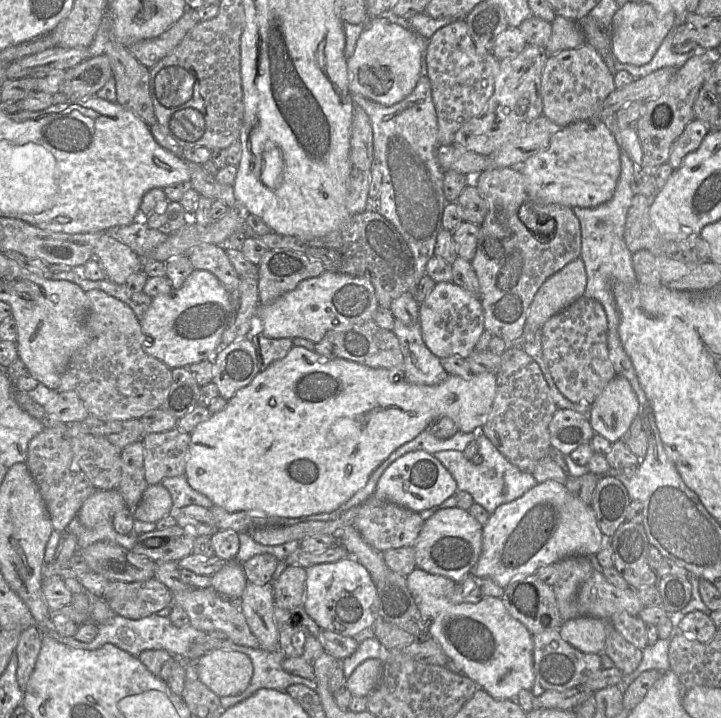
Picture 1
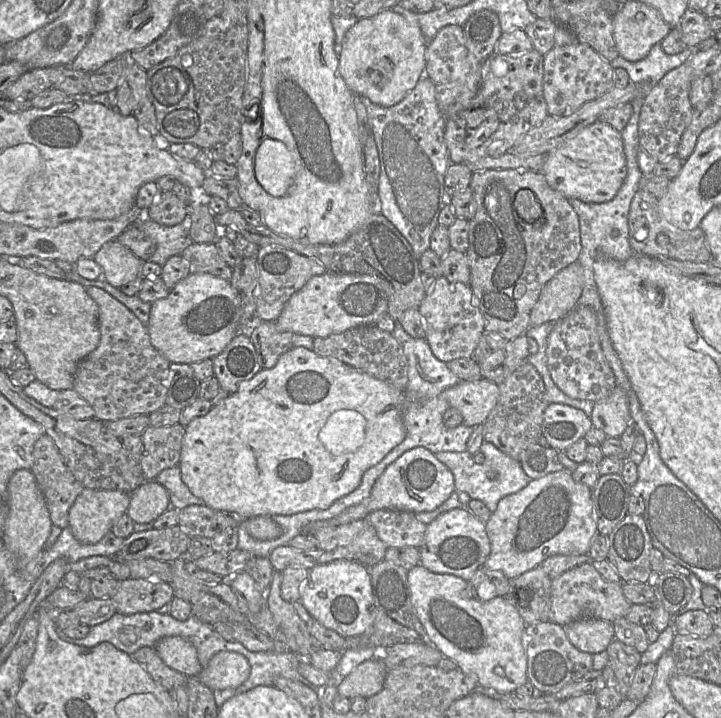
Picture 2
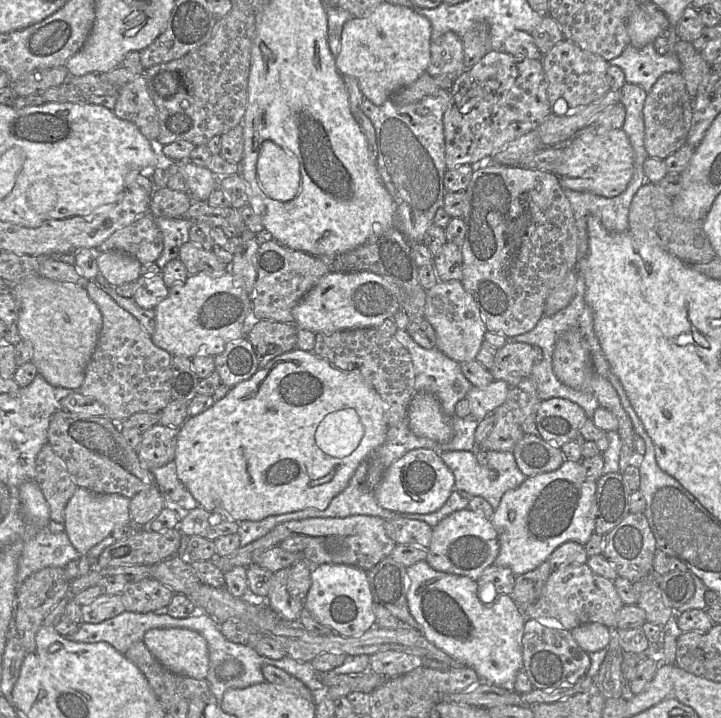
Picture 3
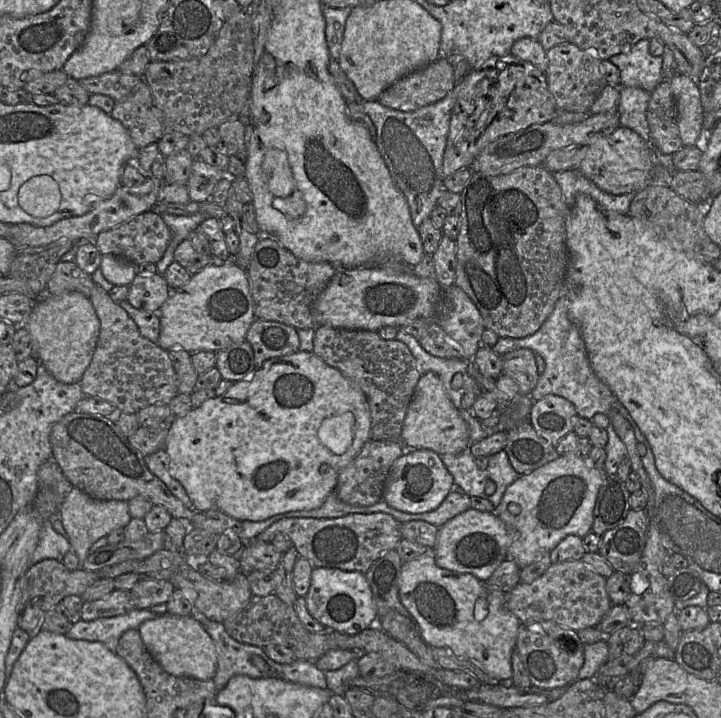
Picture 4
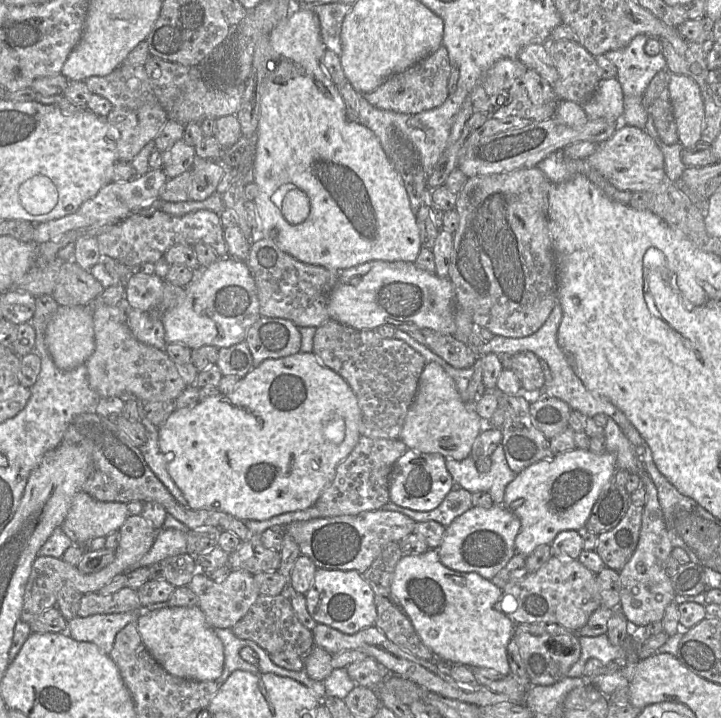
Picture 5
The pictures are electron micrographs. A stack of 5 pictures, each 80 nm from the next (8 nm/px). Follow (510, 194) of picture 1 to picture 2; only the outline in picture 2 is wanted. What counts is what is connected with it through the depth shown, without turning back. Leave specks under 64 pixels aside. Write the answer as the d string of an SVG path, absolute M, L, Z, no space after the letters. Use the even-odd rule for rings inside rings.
M513 168L477 171L472 174L469 187L475 201L475 215L468 221L469 285L483 315L485 333L496 332L509 341L524 335L530 327L531 311L545 284L560 270L577 261L581 251L578 215L569 199L548 185L541 171ZM522 189L531 190L541 205L542 216L535 223L521 219L514 208L515 195Z

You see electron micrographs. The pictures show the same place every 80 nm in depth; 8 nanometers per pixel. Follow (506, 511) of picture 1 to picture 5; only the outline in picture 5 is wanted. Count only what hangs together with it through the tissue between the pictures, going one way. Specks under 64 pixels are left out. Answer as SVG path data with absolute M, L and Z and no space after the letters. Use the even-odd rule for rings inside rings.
M576 448L552 459L540 460L519 472L507 485L503 503L510 509L512 502L523 500L513 512L521 523L515 538L516 552L527 557L537 546L550 545L561 531L584 531L593 505L602 489L614 479L616 471L616 457L612 453L597 455L589 449Z

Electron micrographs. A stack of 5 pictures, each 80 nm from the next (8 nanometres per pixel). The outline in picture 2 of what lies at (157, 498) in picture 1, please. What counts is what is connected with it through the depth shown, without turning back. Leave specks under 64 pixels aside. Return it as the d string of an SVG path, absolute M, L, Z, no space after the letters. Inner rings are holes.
M147 480L131 492L127 509L134 523L153 523L168 509L169 493L156 480Z

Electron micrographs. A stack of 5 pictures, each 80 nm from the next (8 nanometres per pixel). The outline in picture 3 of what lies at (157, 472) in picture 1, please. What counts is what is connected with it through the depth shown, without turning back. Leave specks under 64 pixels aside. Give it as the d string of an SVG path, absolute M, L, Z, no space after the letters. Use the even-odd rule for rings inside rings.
M157 423L142 432L138 457L143 468L153 471L175 458L180 427Z

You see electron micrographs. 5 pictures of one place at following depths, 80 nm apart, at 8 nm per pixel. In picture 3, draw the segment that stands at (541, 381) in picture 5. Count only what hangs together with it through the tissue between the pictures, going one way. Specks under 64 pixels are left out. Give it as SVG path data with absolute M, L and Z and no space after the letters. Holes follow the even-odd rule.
M507 342L497 350L489 370L495 380L503 380L510 387L529 377L534 365L533 346L524 342Z

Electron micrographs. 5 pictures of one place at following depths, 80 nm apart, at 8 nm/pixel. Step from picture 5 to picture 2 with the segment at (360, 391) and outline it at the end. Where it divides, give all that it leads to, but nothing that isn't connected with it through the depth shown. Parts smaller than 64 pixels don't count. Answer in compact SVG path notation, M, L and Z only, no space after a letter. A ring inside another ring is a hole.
M376 324L359 325L327 337L315 337L313 351L320 356L333 357L373 377L405 391L408 383L408 359L395 337Z

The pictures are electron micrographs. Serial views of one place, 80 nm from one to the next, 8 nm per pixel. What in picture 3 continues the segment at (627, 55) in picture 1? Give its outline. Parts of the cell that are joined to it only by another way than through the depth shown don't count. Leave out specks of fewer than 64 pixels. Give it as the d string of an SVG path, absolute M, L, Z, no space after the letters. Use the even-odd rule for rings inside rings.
M647 1L639 2L627 22L630 45L643 48L653 43L668 26L667 16L658 6Z

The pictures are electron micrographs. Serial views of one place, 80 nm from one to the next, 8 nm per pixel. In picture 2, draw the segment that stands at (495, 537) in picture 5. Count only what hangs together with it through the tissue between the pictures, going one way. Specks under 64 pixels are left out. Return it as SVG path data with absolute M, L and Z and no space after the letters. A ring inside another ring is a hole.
M460 507L438 515L427 524L424 542L419 550L420 564L431 572L453 574L468 582L483 566L491 546L485 523L467 507Z

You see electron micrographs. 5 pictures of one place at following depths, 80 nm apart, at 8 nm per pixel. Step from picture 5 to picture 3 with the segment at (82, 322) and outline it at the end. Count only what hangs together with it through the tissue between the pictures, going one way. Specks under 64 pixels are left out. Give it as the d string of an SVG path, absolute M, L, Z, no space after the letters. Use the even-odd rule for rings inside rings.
M34 276L12 286L10 293L19 303L17 329L21 340L32 346L31 362L37 372L52 386L78 390L102 328L102 314L85 286Z

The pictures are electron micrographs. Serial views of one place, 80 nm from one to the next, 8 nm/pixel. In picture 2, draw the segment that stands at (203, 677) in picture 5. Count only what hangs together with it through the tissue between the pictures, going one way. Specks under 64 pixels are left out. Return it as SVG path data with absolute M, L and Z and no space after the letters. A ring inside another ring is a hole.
M164 637L154 648L167 666L187 677L197 677L203 669L195 646L183 637Z

